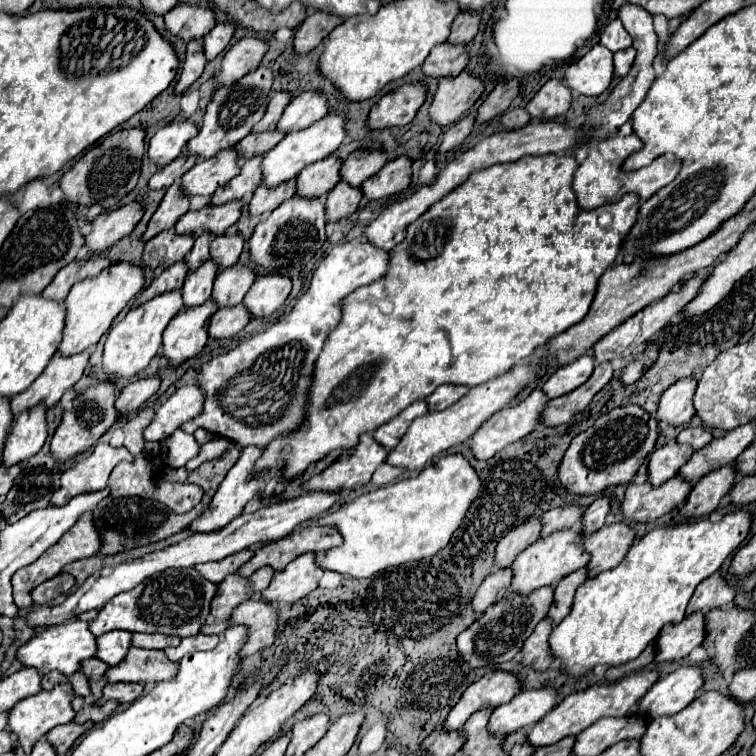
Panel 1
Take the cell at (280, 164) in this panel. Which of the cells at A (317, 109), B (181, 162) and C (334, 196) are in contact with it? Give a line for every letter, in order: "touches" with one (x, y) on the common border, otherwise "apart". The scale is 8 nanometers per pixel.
A: touches (308, 125)
B: apart
C: apart

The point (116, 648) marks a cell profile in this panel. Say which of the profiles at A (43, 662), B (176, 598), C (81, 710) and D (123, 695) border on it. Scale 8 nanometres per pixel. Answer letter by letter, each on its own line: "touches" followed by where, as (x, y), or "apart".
A: touches (95, 647)
B: touches (115, 629)
C: apart
D: apart

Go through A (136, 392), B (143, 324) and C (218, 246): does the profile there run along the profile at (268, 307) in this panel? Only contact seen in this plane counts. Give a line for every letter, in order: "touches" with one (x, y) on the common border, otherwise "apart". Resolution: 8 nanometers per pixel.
A: apart
B: apart
C: apart

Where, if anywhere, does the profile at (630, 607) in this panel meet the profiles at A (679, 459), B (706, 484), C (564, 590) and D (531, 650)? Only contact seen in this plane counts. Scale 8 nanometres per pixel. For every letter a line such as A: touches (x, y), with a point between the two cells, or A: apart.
A: apart
B: touches (695, 518)
C: touches (572, 602)
D: touches (549, 644)

